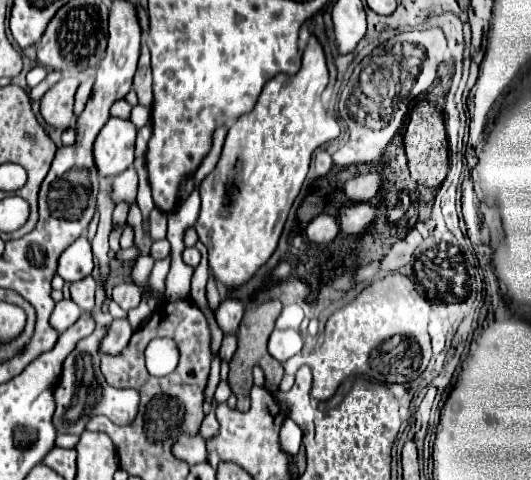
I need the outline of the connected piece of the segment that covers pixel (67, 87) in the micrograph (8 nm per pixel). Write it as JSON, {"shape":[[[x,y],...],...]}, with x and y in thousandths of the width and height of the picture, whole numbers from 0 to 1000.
{"shape":[[[124,158],[83,196],[83,204],[75,208],[75,238],[90,263],[109,267],[117,275],[136,267],[143,250],[139,196],[147,175],[151,175],[147,163]]]}

